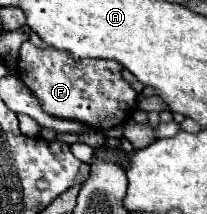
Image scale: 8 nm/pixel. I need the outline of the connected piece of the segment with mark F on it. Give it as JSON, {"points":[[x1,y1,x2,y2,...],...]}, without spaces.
{"points":[[24,41,18,57,18,77,40,101,42,109,60,119,72,119,86,123,98,131,108,131,122,121,128,113,136,109,136,91,122,79,122,67,116,61,102,59,82,59,74,61,66,51,56,51,52,47,40,49,30,41]]}

